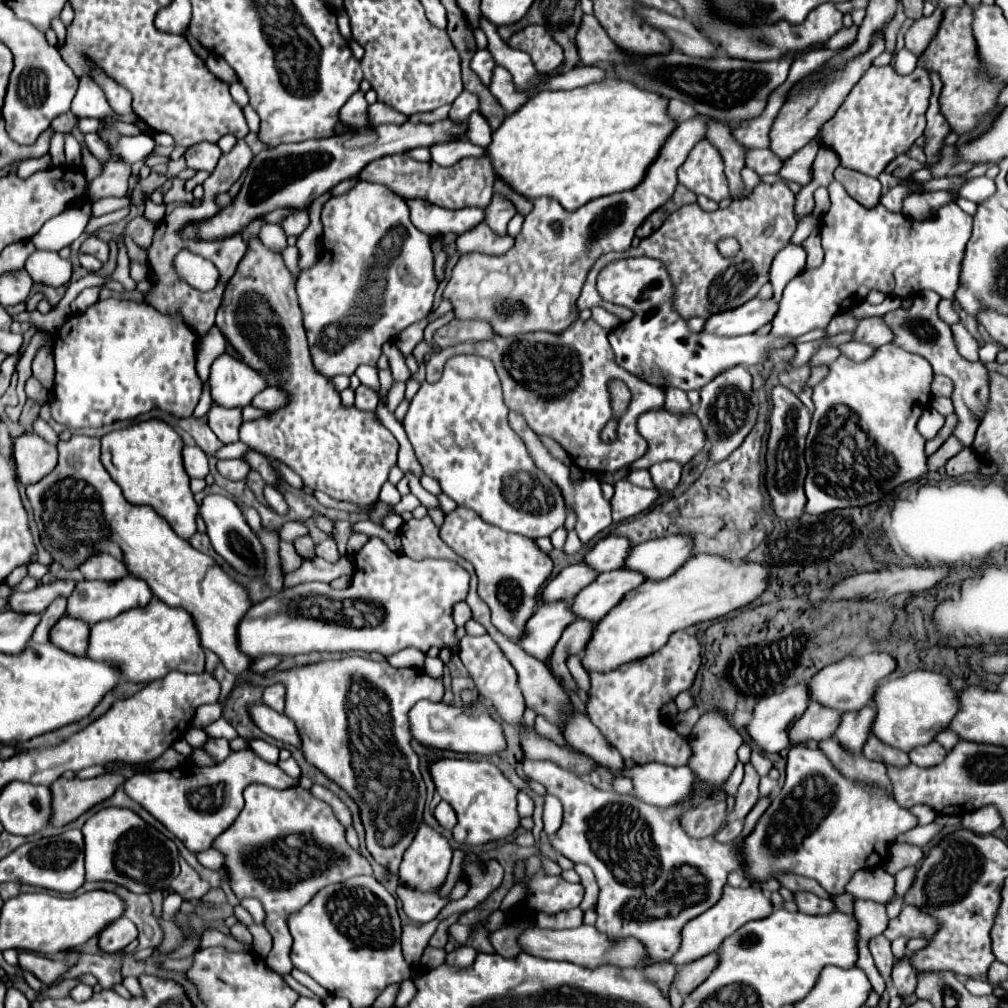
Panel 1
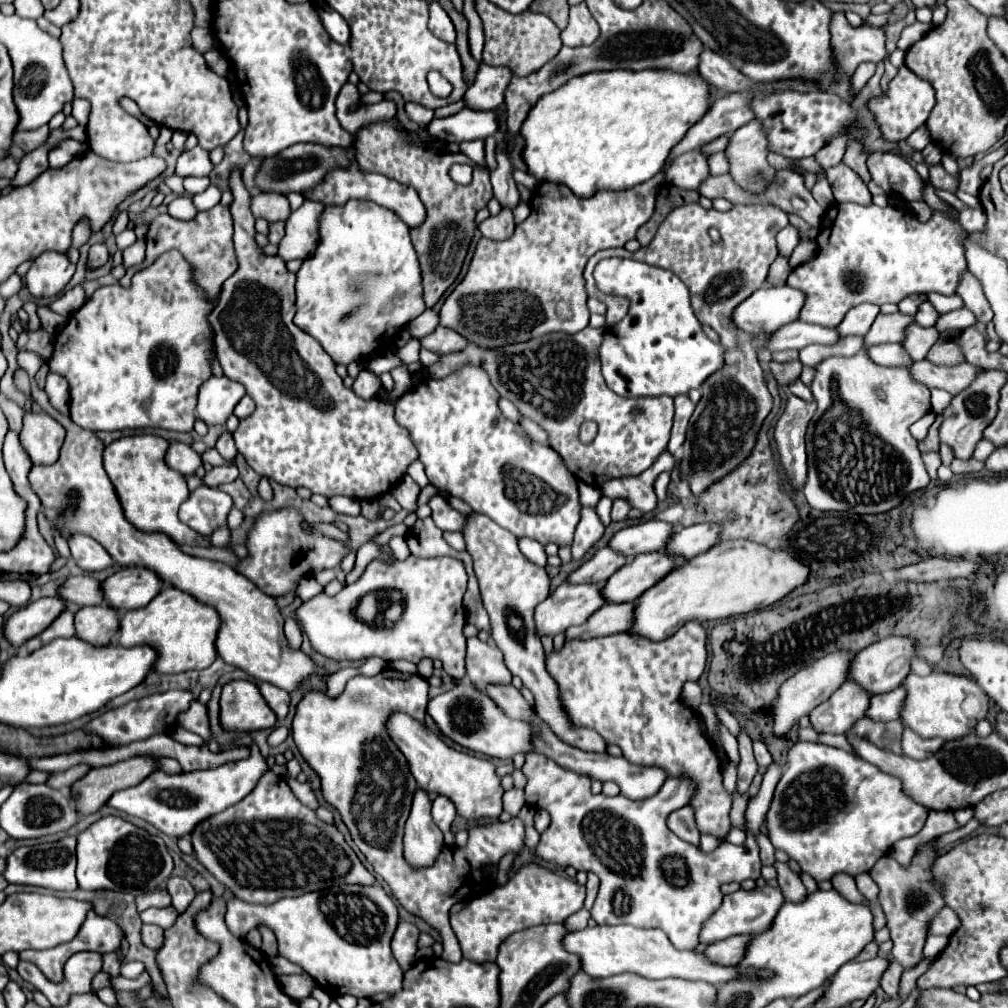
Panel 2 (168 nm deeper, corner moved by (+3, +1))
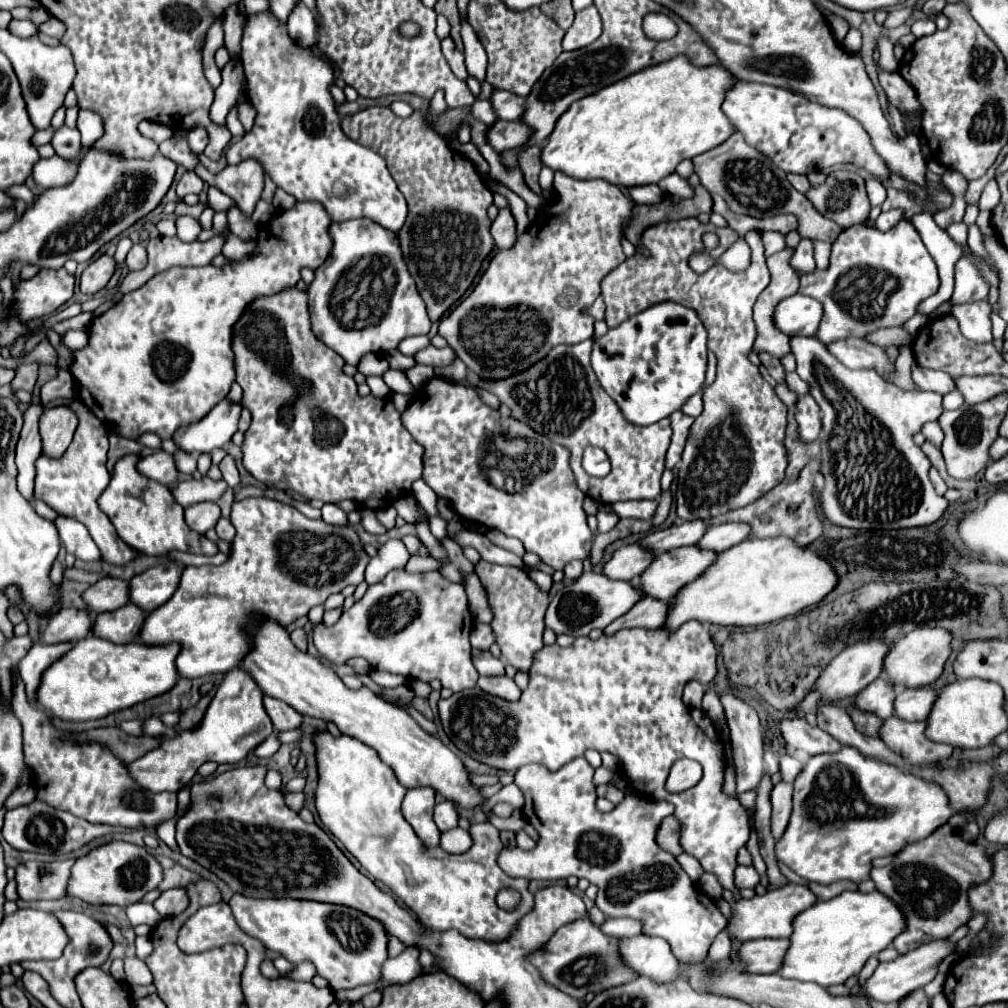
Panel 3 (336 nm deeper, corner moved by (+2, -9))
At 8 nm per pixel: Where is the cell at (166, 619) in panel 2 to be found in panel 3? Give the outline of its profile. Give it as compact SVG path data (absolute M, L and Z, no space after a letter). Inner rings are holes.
M244 498L232 506L232 524L236 528L230 560L220 566L188 566L180 576L180 584L174 596L152 610L138 634L142 644L180 644L180 654L176 656L176 668L182 678L202 678L208 674L226 674L236 668L238 662L248 652L248 636L242 632L248 616L258 612L274 618L280 626L306 616L316 604L322 604L330 594L340 592L344 586L358 586L364 580L364 570L368 566L368 554L362 548L360 538L348 526L330 526L324 520L310 520L300 514L294 506L288 506L272 498Z

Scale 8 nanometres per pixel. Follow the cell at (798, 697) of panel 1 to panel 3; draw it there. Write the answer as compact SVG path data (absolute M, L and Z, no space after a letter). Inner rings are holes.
M866 640L848 646L822 670L820 678L812 686L812 692L816 692L822 702L848 702L882 674L882 660L888 650L890 646L884 646L884 642L880 640Z

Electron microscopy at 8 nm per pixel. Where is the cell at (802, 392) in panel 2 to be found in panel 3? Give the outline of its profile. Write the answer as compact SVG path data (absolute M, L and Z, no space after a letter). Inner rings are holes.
M778 384L778 386L776 386L776 394L778 394L778 398L780 398L788 408L792 408L792 406L798 402L798 394L794 394L786 384Z

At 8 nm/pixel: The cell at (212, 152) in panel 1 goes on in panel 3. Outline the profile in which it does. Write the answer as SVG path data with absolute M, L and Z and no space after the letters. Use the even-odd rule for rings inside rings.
M188 170L188 172L180 178L180 182L178 182L178 186L176 186L176 192L178 192L178 198L184 198L184 196L190 194L190 192L200 194L202 188L204 188L204 180L202 180L196 172L190 172L190 170Z

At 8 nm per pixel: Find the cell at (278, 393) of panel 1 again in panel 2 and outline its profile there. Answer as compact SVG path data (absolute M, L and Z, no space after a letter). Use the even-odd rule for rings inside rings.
M243 396L243 398L241 398L241 402L237 404L237 408L235 408L235 412L233 412L233 414L241 420L241 418L247 418L253 410L255 410L255 402L253 402L249 396Z

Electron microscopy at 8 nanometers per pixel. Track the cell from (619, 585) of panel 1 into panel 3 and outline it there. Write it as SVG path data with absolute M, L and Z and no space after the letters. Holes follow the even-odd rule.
M684 546L656 554L652 564L636 578L634 586L642 590L642 596L666 602L684 584L698 578L714 562L714 558L714 552L700 550L698 546Z

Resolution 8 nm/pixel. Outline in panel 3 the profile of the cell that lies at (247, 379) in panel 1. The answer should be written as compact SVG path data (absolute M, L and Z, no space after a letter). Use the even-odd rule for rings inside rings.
M224 398L210 410L210 414L202 422L192 424L188 428L180 428L174 434L174 442L186 452L210 452L222 448L238 430L240 412L240 402Z

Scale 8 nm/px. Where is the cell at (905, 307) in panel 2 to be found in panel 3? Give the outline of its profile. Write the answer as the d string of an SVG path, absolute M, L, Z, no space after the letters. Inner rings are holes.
M918 212L912 218L912 224L916 226L918 234L922 236L922 242L926 242L928 252L932 252L932 258L938 264L940 270L940 288L932 298L926 298L918 304L920 314L932 314L944 300L952 296L954 290L954 264L960 260L962 250L948 238L948 234L934 222L932 212Z

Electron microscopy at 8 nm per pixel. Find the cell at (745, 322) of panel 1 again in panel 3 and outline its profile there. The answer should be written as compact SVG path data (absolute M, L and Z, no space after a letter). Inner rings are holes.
M794 294L778 302L776 328L790 336L814 336L822 318L822 304L810 296Z

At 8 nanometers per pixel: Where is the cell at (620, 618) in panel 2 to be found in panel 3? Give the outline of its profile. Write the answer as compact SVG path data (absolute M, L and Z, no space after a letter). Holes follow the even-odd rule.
M644 598L636 602L636 606L628 610L628 614L622 614L614 622L610 622L604 628L604 634L606 636L616 634L618 630L624 630L624 628L660 628L666 620L666 610L668 610L668 602Z

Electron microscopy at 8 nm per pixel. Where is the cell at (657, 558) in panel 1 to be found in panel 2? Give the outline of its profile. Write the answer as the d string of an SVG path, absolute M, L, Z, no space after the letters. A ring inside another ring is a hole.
M713 522L693 524L675 532L665 550L671 554L685 556L689 560L699 556L701 552L707 552L719 540L719 534L721 534L721 524Z

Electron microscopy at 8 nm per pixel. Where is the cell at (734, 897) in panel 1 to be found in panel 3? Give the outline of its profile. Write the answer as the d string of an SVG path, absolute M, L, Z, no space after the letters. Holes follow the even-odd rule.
M786 884L784 888L776 888L766 892L764 896L754 896L752 900L738 900L732 906L726 932L736 942L756 940L756 938L790 938L792 934L792 918L802 910L810 908L816 902L816 896L810 892L808 886L800 884Z

